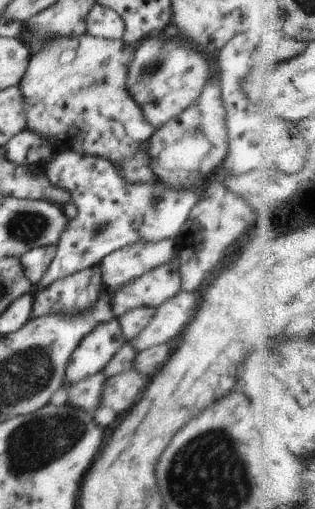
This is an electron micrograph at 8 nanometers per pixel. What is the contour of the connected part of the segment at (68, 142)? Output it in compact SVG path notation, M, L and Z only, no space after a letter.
M86 33L77 36L55 36L47 40L43 47L30 47L30 65L20 81L22 93L26 97L26 123L28 129L36 131L45 141L46 156L54 152L74 151L84 155L98 155L108 159L117 167L126 155L148 144L155 127L146 121L144 113L126 86L129 64L136 48L125 45L120 40L96 38Z

